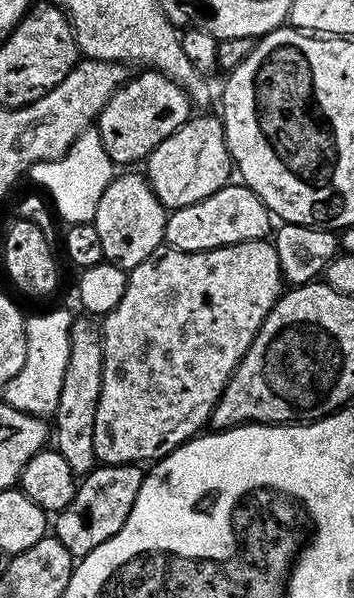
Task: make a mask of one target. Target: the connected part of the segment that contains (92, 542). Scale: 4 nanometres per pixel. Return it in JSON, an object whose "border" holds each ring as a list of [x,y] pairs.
{"border":[[[107,463],[98,465],[84,476],[77,484],[75,497],[71,497],[71,505],[56,512],[51,519],[51,531],[58,541],[74,557],[91,553],[91,549],[99,549],[103,541],[115,537],[119,529],[123,529],[123,521],[131,517],[131,509],[135,509],[135,497],[139,497],[139,489],[143,485],[146,472],[135,463]]]}

